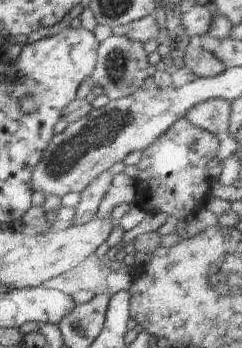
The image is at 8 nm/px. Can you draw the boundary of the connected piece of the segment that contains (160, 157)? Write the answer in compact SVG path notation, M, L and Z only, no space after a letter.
M182 118L167 129L152 146L147 147L136 165L140 174L136 180L135 203L143 210L185 220L188 215L204 209L209 199L210 181L207 165L219 151L220 137L195 127L189 119Z

